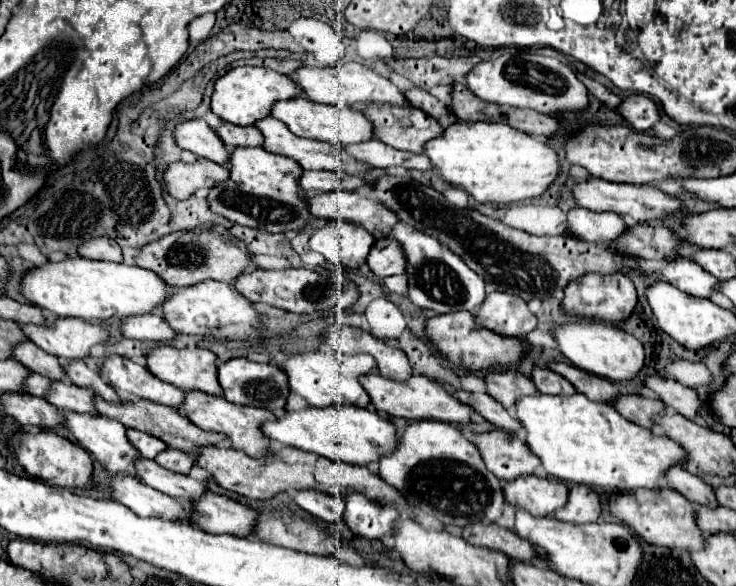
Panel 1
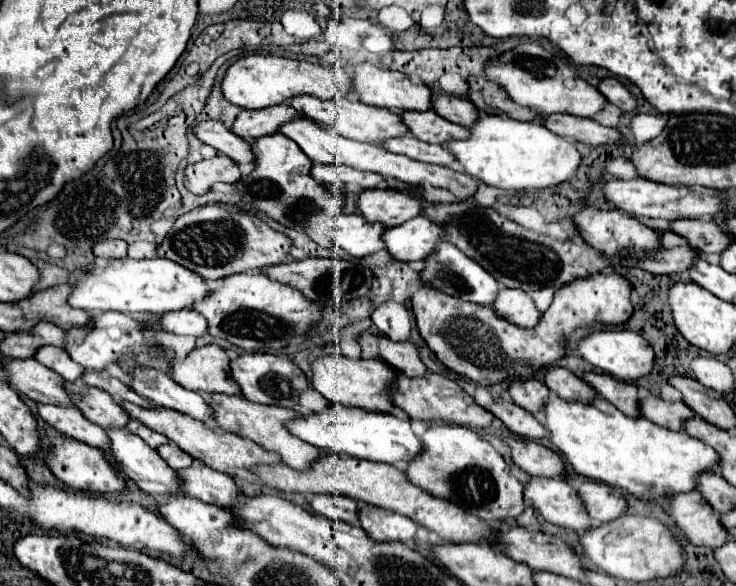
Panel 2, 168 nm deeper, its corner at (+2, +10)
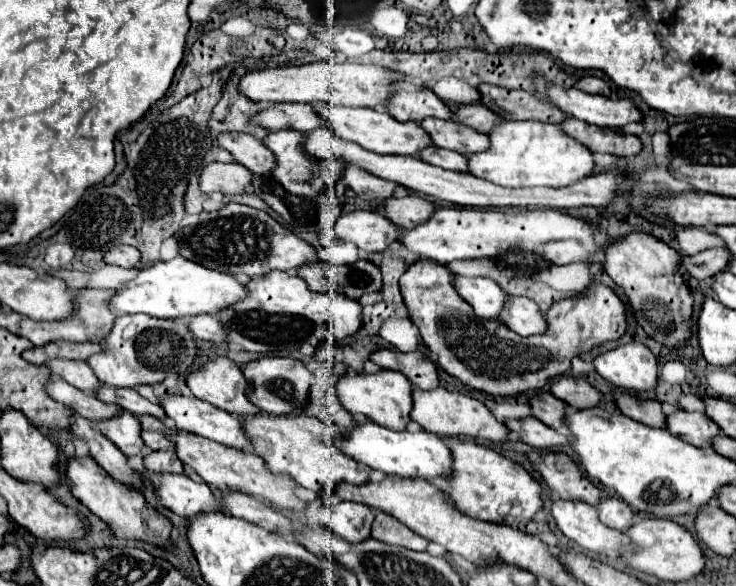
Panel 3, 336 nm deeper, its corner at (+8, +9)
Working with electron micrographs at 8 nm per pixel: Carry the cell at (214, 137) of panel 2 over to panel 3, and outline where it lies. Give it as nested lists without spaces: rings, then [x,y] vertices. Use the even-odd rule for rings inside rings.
[[[223,133],[219,135],[219,145],[233,153],[237,163],[245,165],[255,175],[267,175],[277,167],[275,155],[265,147],[263,141],[247,133]]]

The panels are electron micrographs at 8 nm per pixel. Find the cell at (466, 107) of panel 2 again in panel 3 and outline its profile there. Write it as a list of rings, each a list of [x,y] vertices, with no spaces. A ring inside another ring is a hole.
[[[473,103],[473,105],[459,105],[453,107],[455,115],[469,127],[477,129],[479,133],[489,133],[493,127],[497,127],[497,123],[501,123],[501,115],[495,111],[489,111],[489,107],[485,107],[483,103]]]

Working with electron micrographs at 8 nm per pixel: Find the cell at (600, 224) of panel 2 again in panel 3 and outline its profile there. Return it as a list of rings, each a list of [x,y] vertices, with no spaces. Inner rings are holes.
[[[631,233],[615,245],[605,247],[603,263],[607,275],[619,287],[623,287],[637,323],[651,339],[669,347],[671,351],[685,345],[685,341],[691,337],[693,295],[681,273],[681,259],[681,253],[671,249],[667,243],[647,233]]]

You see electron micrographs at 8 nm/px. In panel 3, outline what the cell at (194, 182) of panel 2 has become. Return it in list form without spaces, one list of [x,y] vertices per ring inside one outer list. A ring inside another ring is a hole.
[[[211,163],[203,169],[199,183],[201,183],[201,189],[205,193],[219,191],[223,195],[241,195],[251,185],[251,179],[253,179],[253,173],[247,167],[239,165],[239,163]]]

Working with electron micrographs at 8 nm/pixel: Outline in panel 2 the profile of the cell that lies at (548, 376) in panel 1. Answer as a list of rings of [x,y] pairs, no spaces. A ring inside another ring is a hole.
[[[559,366],[547,368],[545,384],[551,392],[555,392],[557,396],[561,396],[565,400],[591,402],[597,396],[595,390],[587,382],[583,382],[579,376],[575,376],[567,368],[559,368]]]

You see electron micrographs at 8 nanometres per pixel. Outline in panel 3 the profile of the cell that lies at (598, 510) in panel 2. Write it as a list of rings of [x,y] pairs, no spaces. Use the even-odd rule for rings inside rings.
[[[605,497],[601,499],[601,503],[597,505],[599,509],[599,519],[611,527],[611,529],[617,529],[617,531],[627,531],[631,525],[633,525],[633,519],[635,519],[635,513],[633,509],[617,499],[617,497]]]

